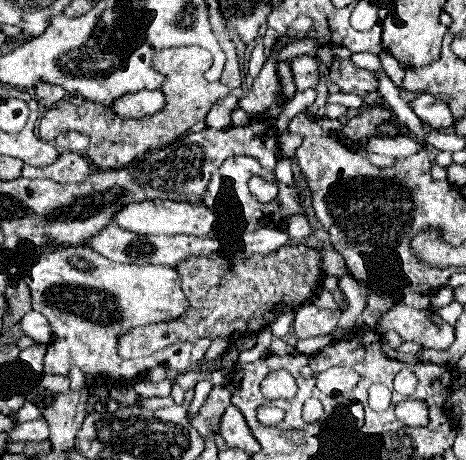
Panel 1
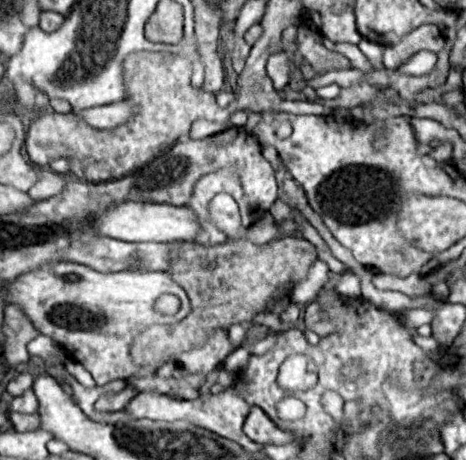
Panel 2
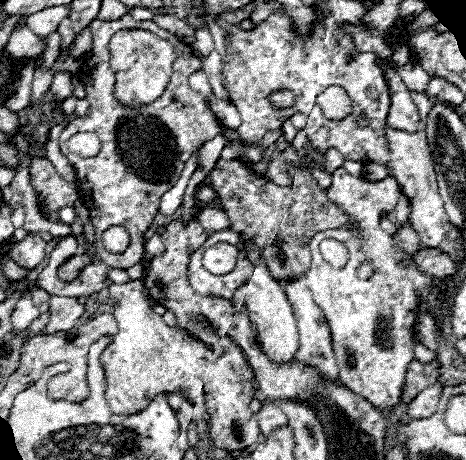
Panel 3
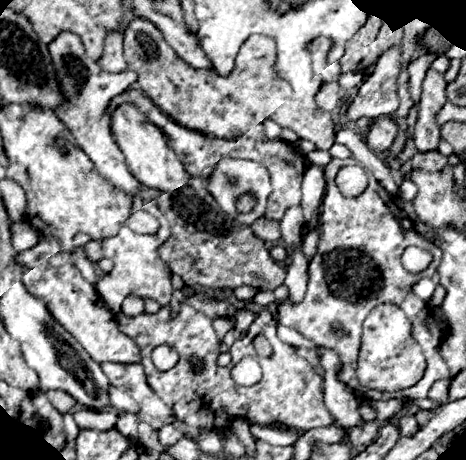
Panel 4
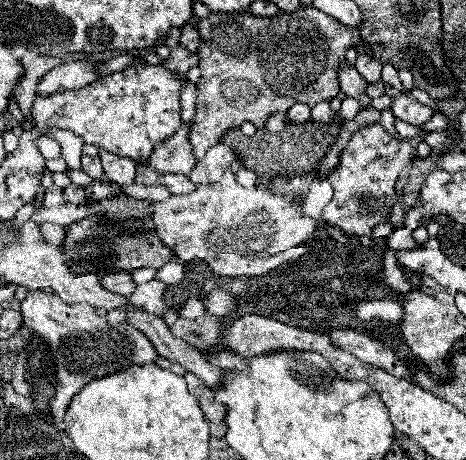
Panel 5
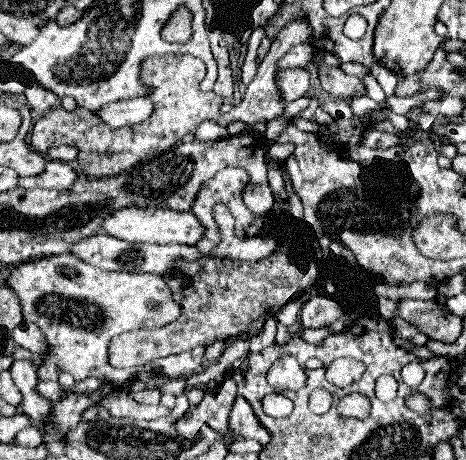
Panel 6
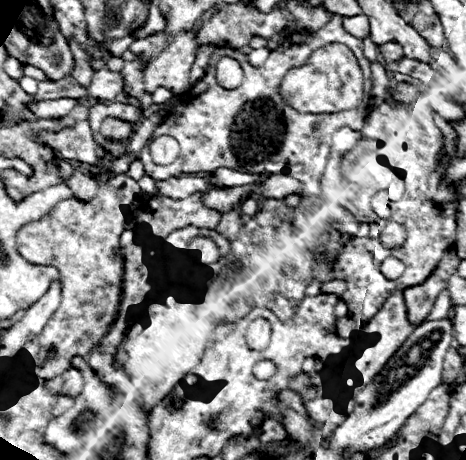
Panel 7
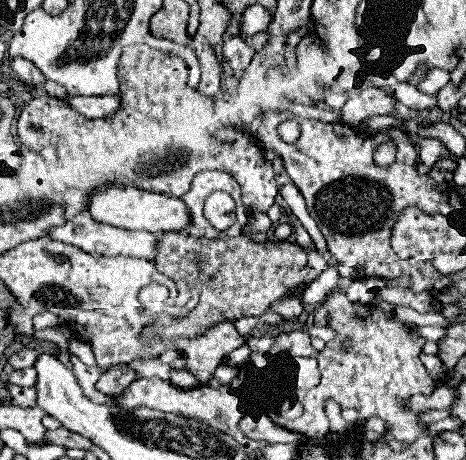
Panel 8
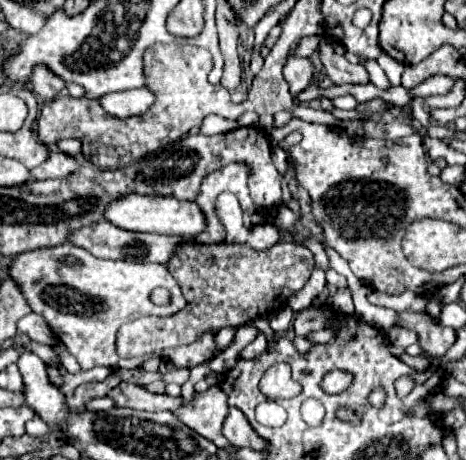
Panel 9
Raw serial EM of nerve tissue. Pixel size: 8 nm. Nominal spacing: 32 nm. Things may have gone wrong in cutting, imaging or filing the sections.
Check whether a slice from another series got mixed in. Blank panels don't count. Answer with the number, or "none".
5

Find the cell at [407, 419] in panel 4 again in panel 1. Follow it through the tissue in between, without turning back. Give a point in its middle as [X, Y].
[465, 295]

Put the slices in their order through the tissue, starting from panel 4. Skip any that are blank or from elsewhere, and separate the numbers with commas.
4, 7, 3, 8, 2, 9, 6, 1

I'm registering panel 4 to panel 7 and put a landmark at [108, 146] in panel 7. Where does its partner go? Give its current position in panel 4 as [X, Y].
[367, 128]

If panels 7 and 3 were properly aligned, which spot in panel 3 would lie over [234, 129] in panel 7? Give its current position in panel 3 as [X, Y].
[134, 169]

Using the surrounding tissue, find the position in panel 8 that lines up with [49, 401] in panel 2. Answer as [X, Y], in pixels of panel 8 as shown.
[50, 377]

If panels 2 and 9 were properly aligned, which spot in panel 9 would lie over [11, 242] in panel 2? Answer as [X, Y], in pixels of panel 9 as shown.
[11, 218]

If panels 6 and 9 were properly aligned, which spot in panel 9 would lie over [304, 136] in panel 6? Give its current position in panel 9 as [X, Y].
[311, 127]

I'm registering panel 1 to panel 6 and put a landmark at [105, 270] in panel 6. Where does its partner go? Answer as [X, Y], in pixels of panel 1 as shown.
[112, 261]

